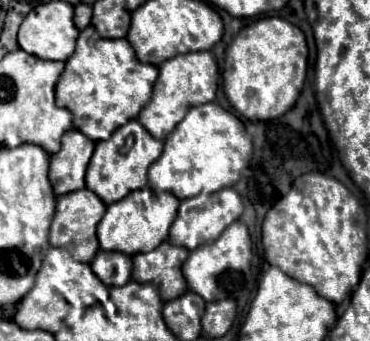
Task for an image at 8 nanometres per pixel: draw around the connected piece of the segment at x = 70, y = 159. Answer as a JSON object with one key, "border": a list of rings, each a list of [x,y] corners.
{"border":[[[72,128],[62,136],[62,150],[50,156],[50,182],[58,196],[84,186],[86,166],[92,158],[94,142]]]}

